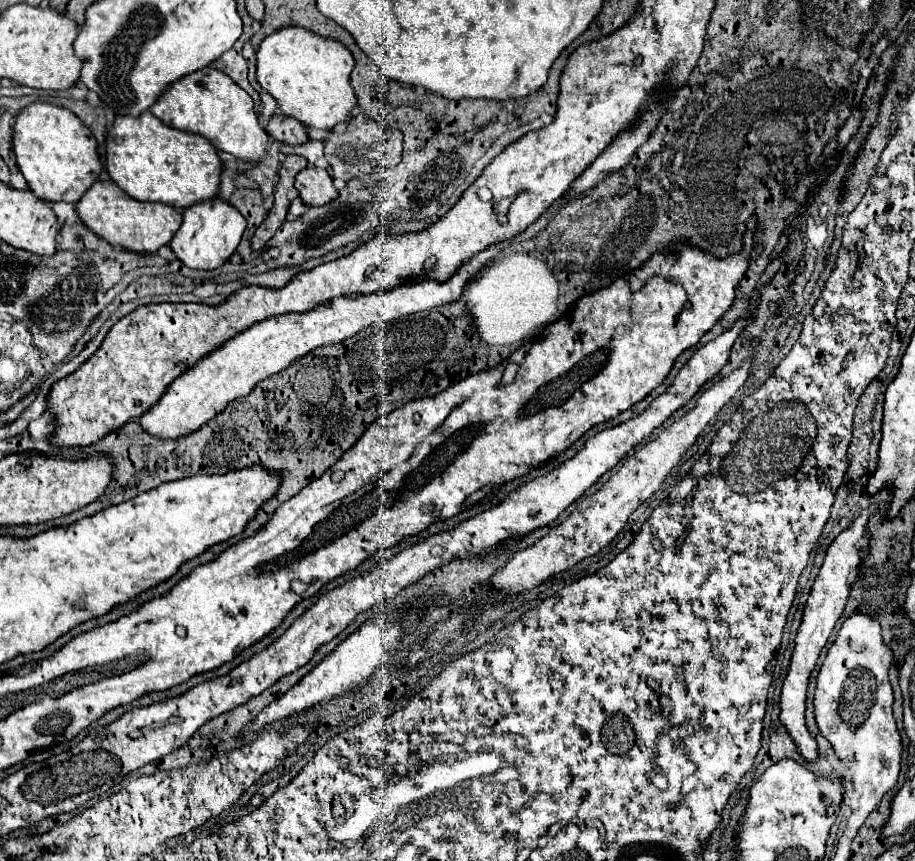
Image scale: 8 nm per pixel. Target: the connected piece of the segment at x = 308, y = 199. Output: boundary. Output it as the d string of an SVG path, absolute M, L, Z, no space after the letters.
M308 166L296 176L296 190L300 192L300 198L308 206L324 206L332 200L336 200L338 190L332 184L332 178L328 170Z

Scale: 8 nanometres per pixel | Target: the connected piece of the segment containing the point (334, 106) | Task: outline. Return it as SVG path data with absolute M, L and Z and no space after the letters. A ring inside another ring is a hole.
M290 26L264 38L256 60L256 78L262 90L272 94L284 116L296 118L308 128L332 130L336 124L346 122L352 108L358 104L354 88L350 86L354 58L348 48L336 40L324 40L314 32Z

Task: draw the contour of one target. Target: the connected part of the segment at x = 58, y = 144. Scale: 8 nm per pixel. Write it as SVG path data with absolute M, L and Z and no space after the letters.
M46 102L30 104L18 114L14 124L14 152L28 188L46 202L76 204L104 170L92 132L70 110Z

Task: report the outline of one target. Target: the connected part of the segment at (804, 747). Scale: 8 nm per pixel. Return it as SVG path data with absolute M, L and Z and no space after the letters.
M872 504L868 510L862 512L862 516L858 516L850 528L846 528L842 534L836 536L836 540L828 546L826 556L824 556L824 564L816 576L816 582L810 590L810 596L806 600L806 608L804 608L804 616L802 616L802 624L798 628L796 634L796 646L792 652L792 660L790 660L790 668L782 686L782 694L780 694L780 722L782 726L788 730L790 738L794 740L800 756L804 756L806 762L816 762L818 760L818 746L816 740L808 734L806 724L804 724L804 700L806 700L806 688L808 688L808 678L810 672L816 666L816 660L822 652L822 648L826 646L838 618L844 612L848 594L850 594L850 586L852 582L858 578L858 568L862 564L862 558L866 556L866 548L868 548L868 538L866 538L866 522L868 518L876 512L876 504Z

